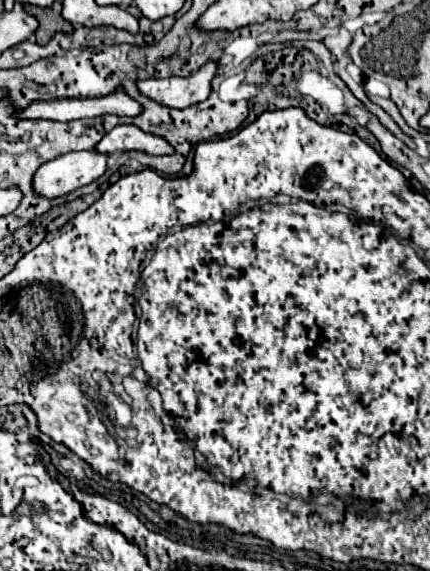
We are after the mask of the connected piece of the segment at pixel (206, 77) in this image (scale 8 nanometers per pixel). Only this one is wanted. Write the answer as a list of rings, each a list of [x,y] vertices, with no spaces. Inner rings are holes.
[[[209,61],[191,77],[137,81],[137,89],[141,95],[153,99],[163,107],[185,109],[207,99],[207,95],[211,93],[211,79],[215,75],[217,75],[217,65],[215,61]]]

